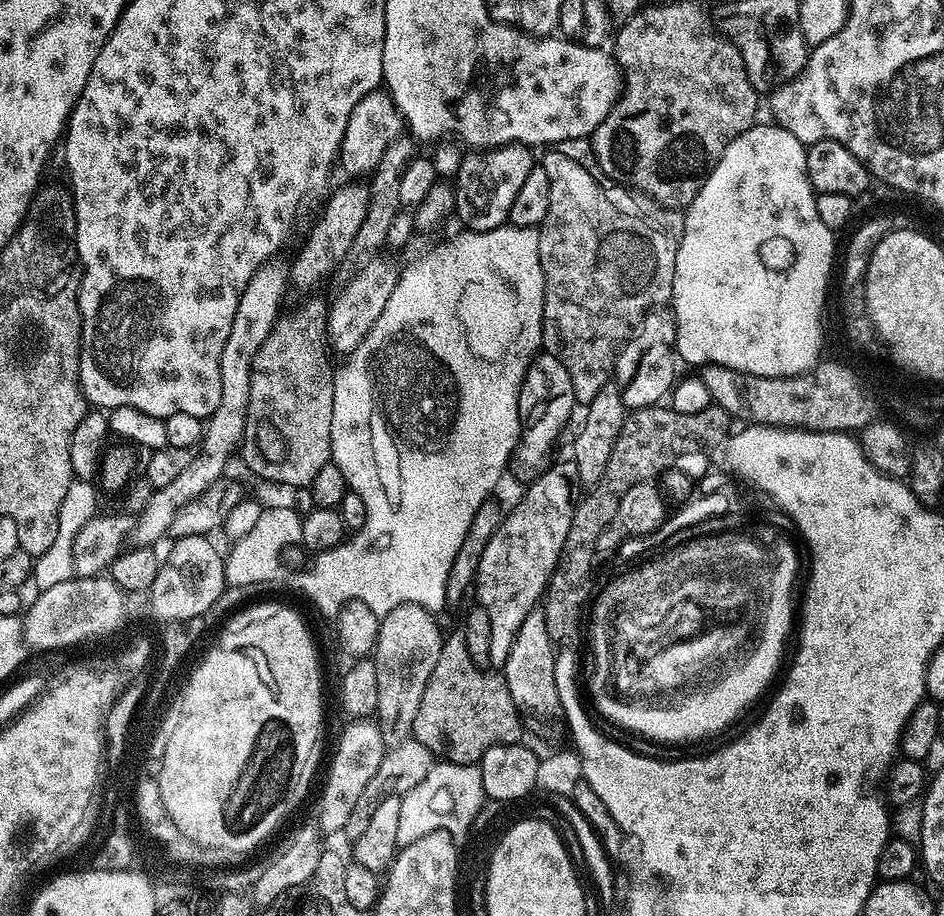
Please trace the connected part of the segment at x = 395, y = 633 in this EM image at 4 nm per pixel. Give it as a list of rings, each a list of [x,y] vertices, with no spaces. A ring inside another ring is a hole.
[[[421,604],[394,606],[394,610],[379,617],[380,629],[374,651],[378,674],[378,706],[374,722],[380,727],[382,742],[386,746],[401,744],[412,736],[422,690],[426,690],[426,682],[430,682],[430,674],[434,674],[434,665],[444,645],[444,636],[436,619]]]

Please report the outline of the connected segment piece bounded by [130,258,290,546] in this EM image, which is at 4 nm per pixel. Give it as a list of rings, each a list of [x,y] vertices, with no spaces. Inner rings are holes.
[[[273,258],[267,260],[250,278],[242,298],[238,302],[238,311],[234,313],[234,322],[230,326],[230,338],[222,346],[222,362],[218,362],[218,374],[222,374],[222,402],[218,410],[207,417],[204,436],[192,453],[190,466],[184,467],[167,486],[155,489],[152,497],[144,504],[140,517],[135,517],[130,540],[136,546],[156,546],[160,539],[168,536],[168,527],[174,514],[190,498],[205,492],[216,480],[225,475],[224,467],[232,455],[237,455],[244,438],[244,427],[248,417],[250,402],[250,374],[254,366],[254,354],[262,350],[262,342],[270,334],[276,319],[282,314],[280,303],[284,300],[284,291],[290,288],[290,264],[287,259]]]

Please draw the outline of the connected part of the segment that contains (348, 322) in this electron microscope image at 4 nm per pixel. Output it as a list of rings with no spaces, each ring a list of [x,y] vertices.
[[[377,254],[366,262],[348,279],[347,284],[339,289],[336,301],[331,301],[328,309],[328,343],[341,354],[347,354],[366,338],[370,326],[378,322],[378,314],[386,310],[386,302],[390,302],[390,294],[394,294],[394,286],[398,282],[401,269],[396,268],[392,260],[387,260],[384,254]]]

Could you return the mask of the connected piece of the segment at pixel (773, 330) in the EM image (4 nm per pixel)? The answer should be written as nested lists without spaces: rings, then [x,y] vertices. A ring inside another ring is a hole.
[[[757,122],[750,130],[738,134],[726,146],[722,158],[712,167],[704,180],[702,190],[690,202],[684,212],[684,233],[678,246],[678,258],[674,262],[674,286],[670,311],[676,317],[676,355],[681,361],[695,366],[721,364],[734,370],[742,370],[746,374],[752,372],[800,372],[812,364],[812,356],[816,356],[816,344],[820,344],[820,328],[816,328],[816,316],[826,312],[824,299],[828,296],[828,279],[832,276],[832,259],[836,256],[837,237],[818,218],[816,205],[817,193],[814,191],[806,170],[806,146],[790,130],[781,128],[775,122]]]

